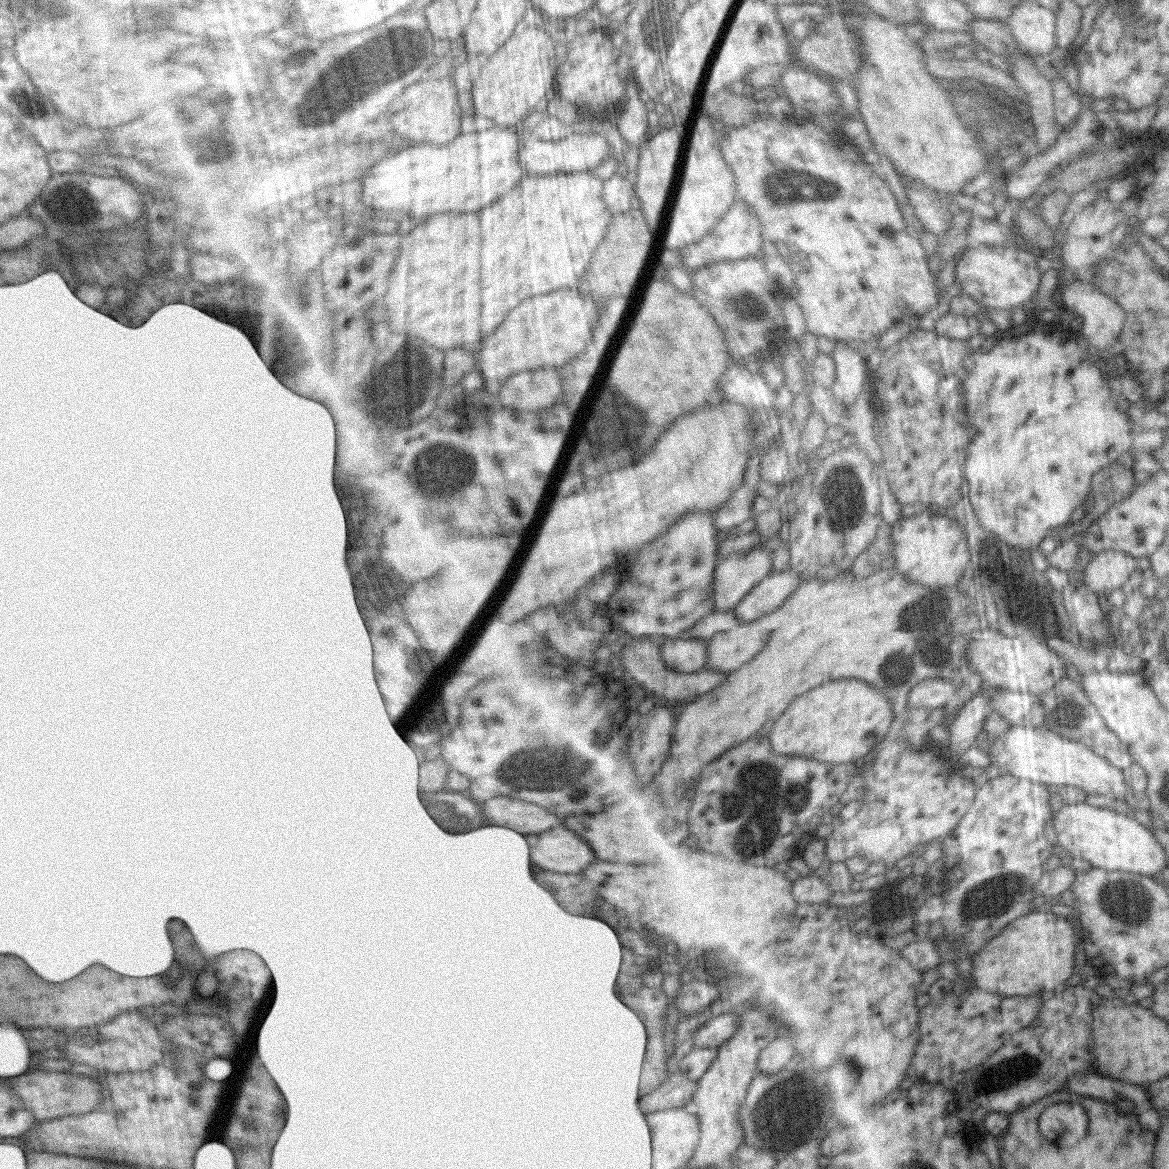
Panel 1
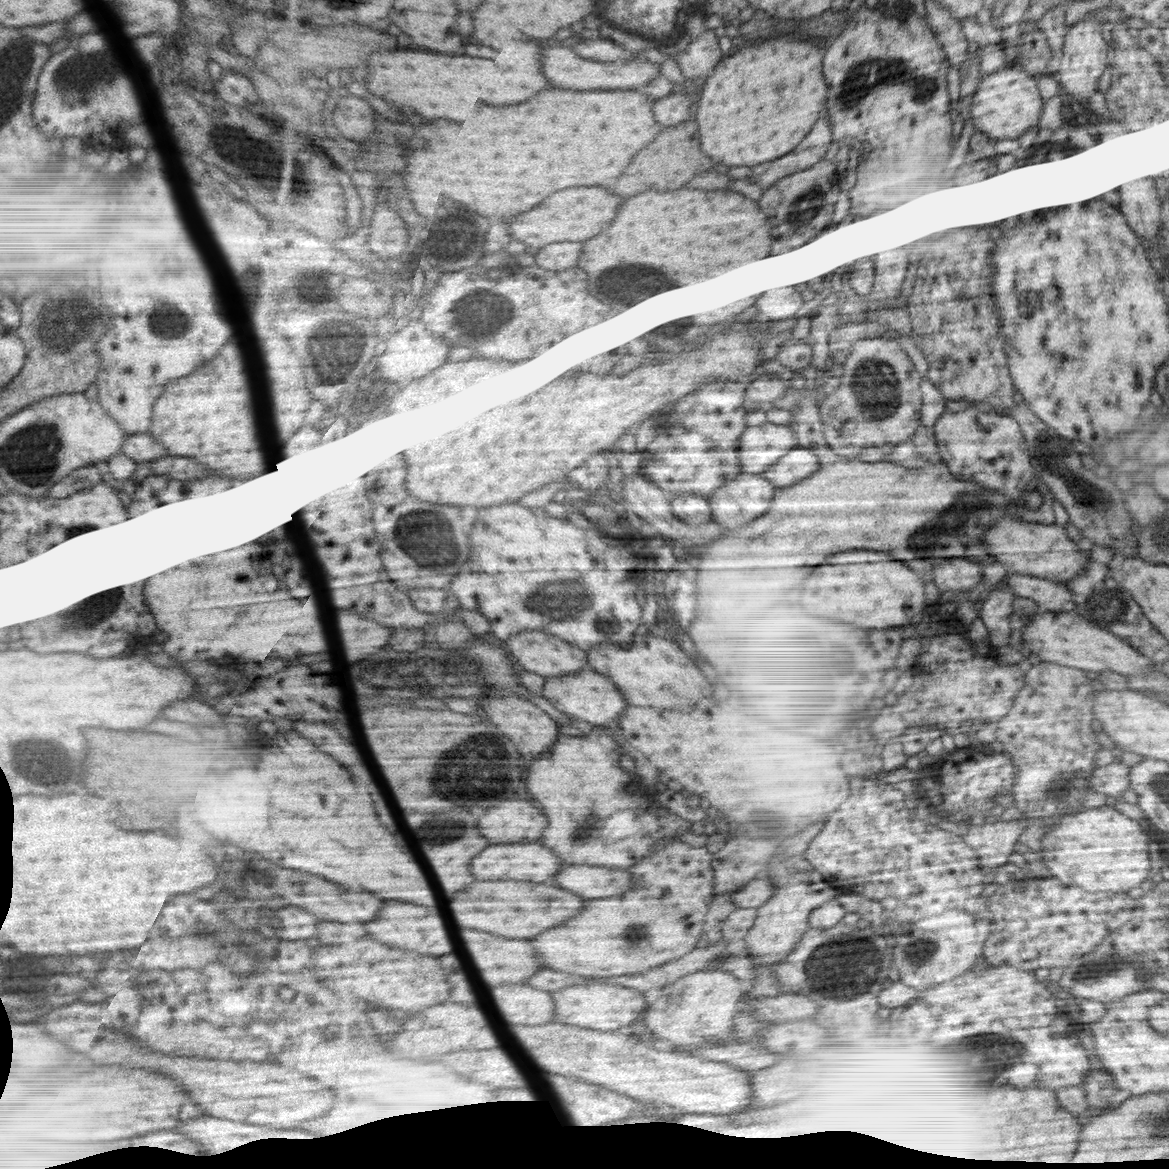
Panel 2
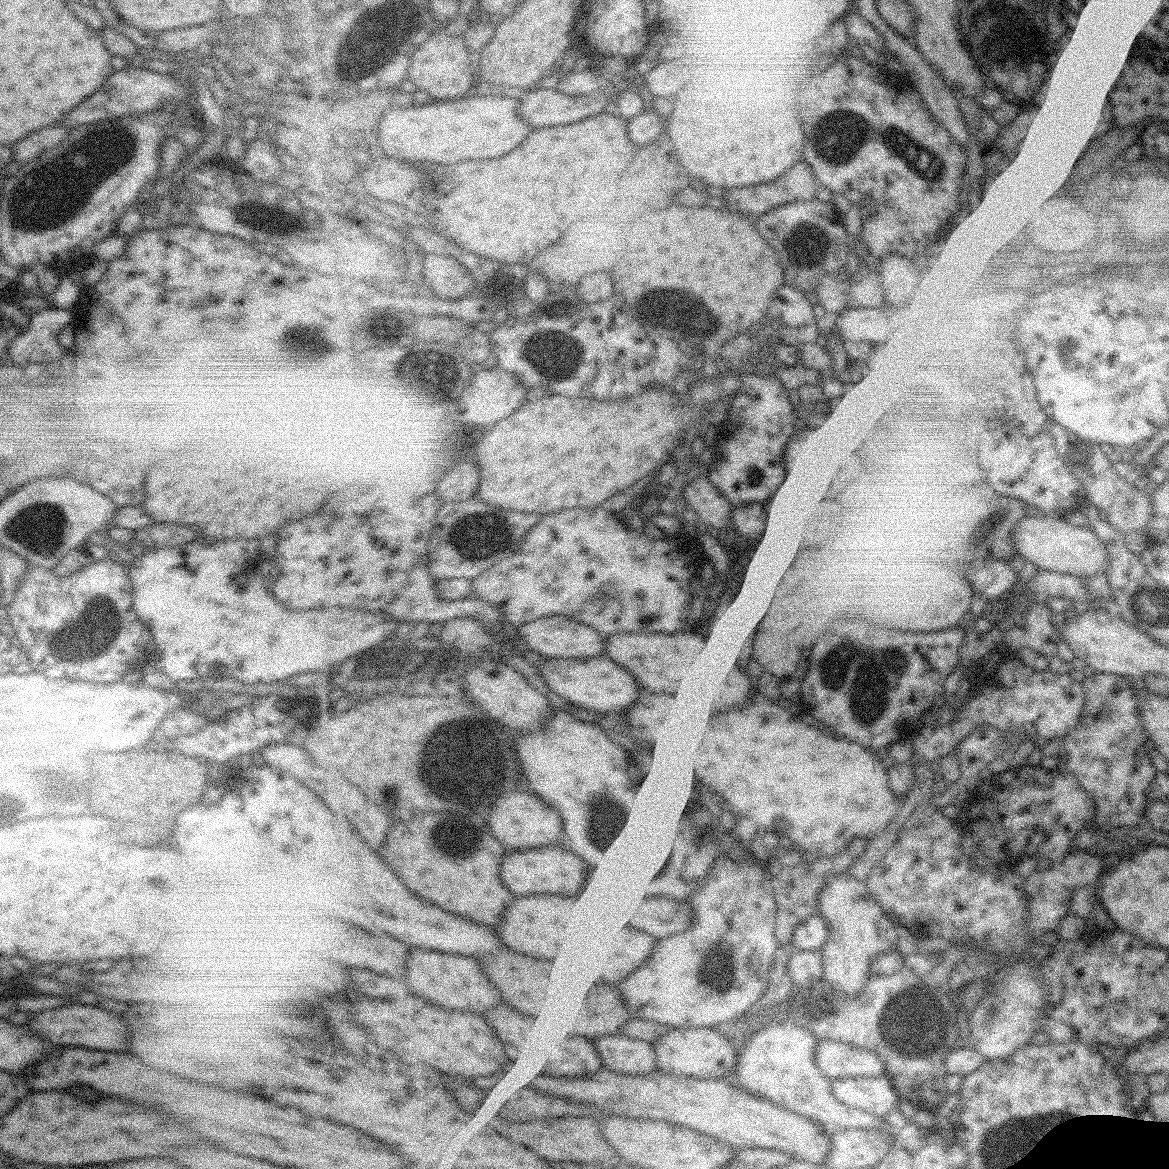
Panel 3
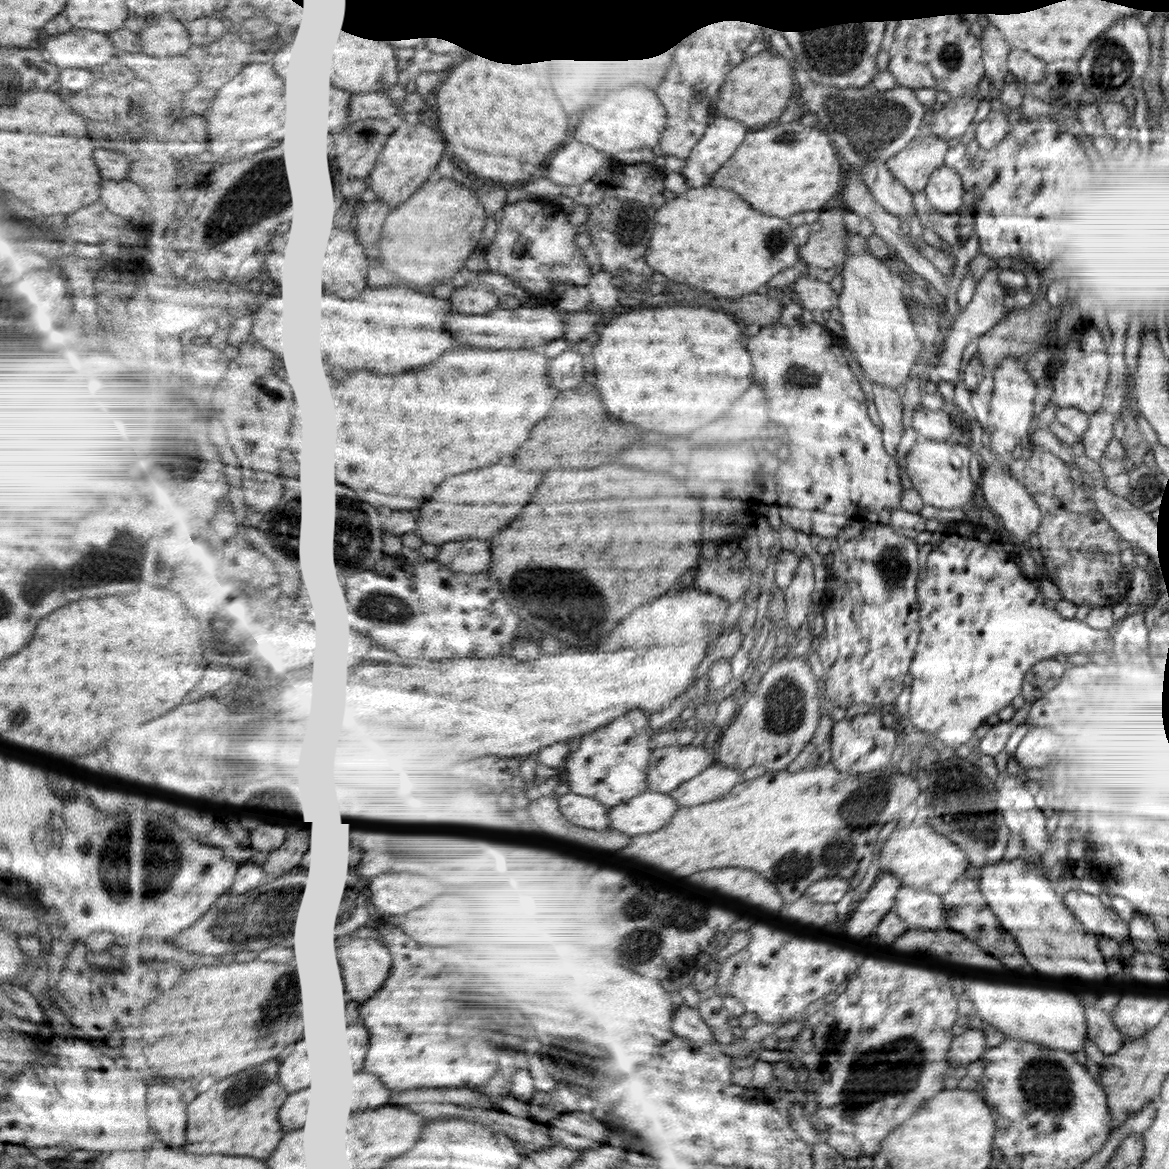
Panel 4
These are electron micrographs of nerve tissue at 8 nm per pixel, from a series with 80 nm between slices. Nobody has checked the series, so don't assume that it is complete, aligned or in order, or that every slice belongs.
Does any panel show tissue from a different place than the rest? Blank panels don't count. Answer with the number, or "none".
none

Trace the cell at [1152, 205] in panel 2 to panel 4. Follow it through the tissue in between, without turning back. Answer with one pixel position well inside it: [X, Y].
[1019, 516]

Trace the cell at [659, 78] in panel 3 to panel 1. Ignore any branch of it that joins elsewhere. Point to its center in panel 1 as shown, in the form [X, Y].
[634, 127]

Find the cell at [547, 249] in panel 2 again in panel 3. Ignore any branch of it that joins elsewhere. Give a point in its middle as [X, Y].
[598, 286]

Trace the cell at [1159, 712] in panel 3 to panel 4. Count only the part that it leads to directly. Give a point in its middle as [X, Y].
[1025, 1006]

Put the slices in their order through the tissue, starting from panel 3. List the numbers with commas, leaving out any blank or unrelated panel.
3, 2, 1, 4

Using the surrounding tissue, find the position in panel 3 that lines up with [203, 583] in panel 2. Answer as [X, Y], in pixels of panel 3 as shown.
[193, 596]

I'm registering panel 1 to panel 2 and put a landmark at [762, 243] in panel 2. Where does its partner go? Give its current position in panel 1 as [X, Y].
[709, 348]

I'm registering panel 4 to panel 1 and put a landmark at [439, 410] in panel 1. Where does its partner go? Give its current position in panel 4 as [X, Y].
[380, 562]

